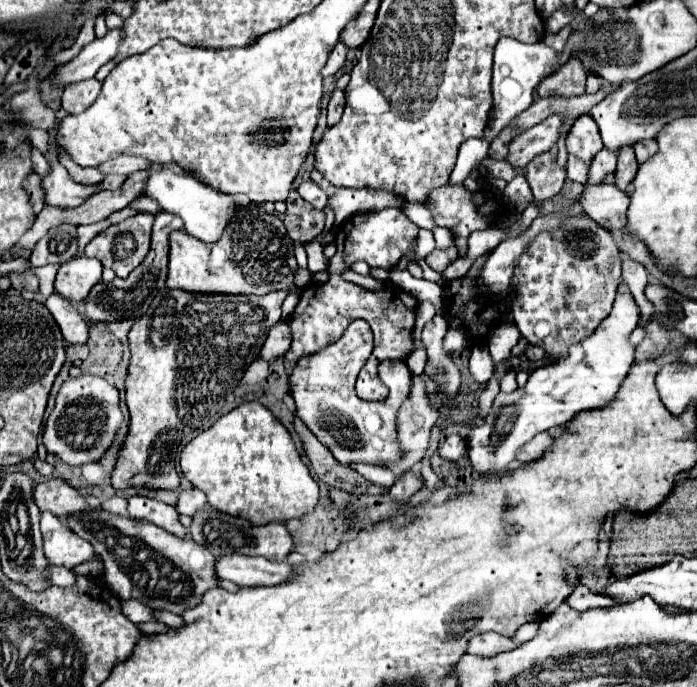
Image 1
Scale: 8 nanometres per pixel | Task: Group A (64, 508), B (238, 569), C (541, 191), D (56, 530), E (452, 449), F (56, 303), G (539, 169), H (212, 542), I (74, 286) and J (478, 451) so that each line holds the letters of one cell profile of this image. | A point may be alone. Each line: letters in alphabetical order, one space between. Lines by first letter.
A
B
C G
D
E
F
H
I
J

